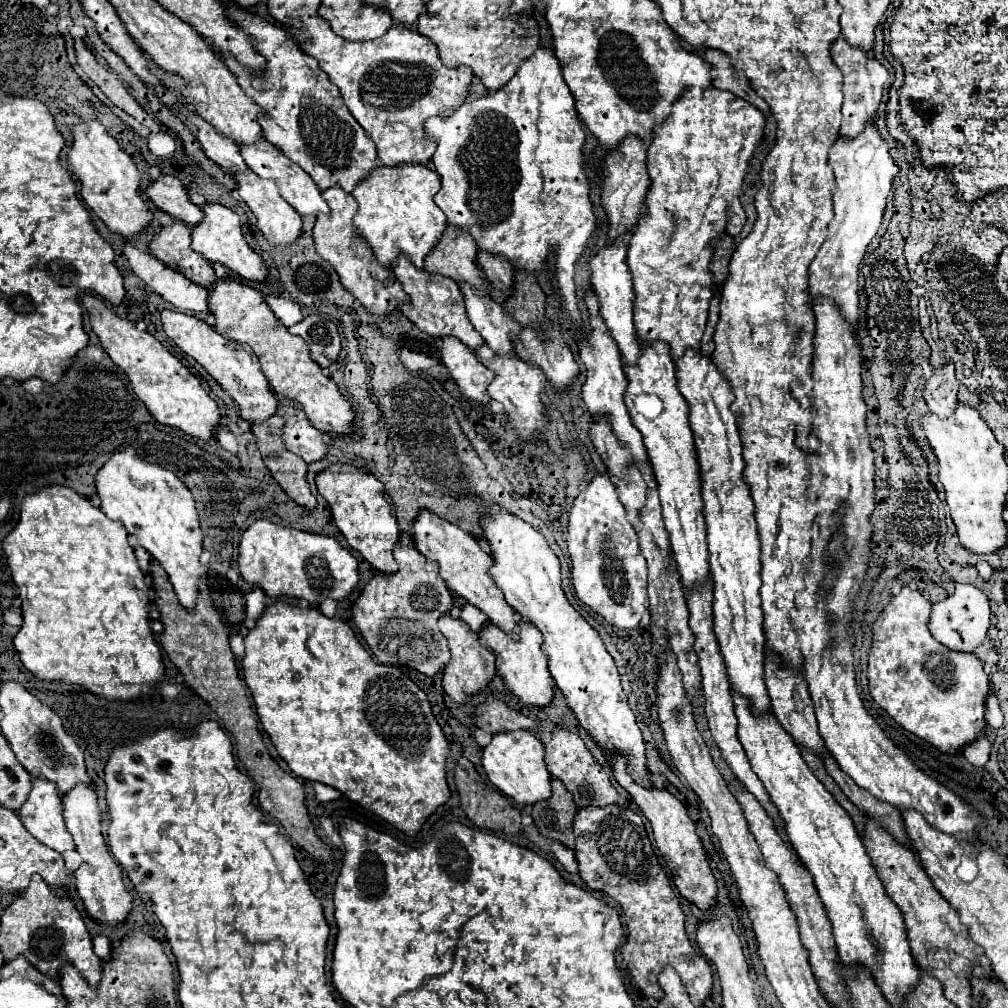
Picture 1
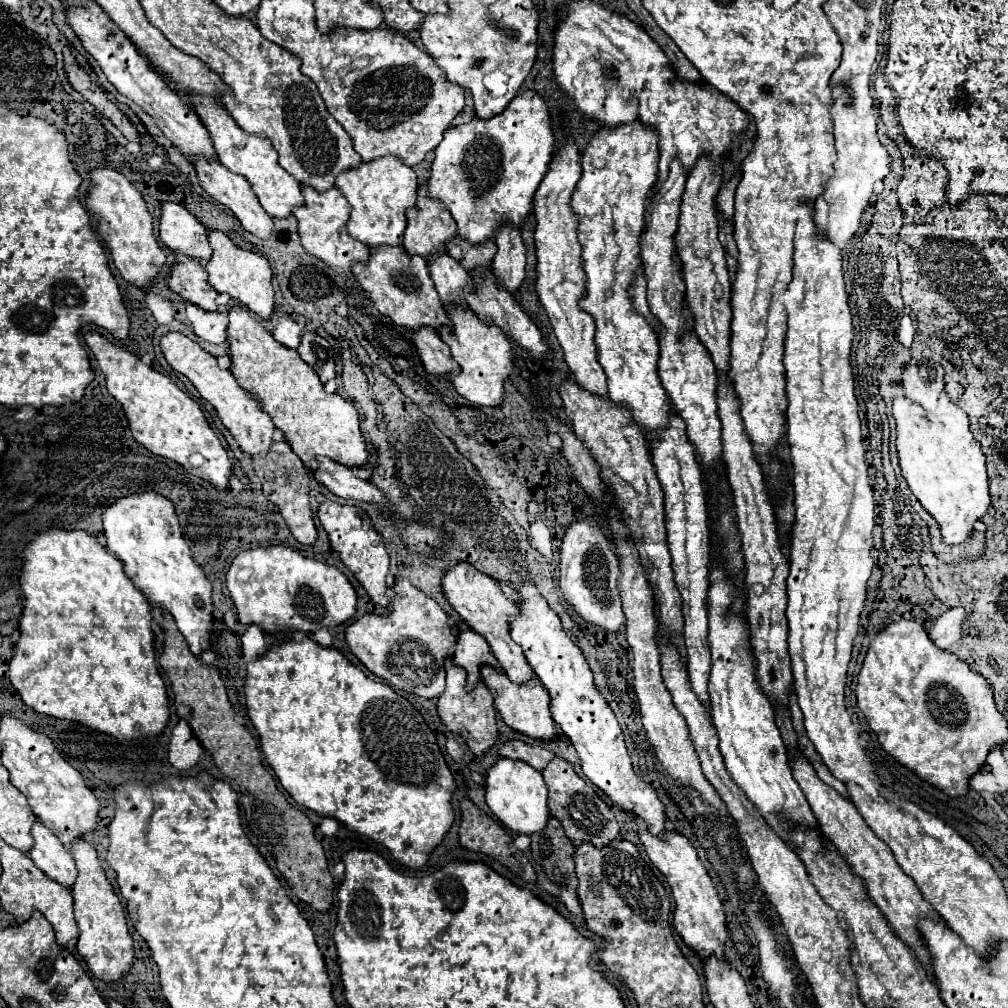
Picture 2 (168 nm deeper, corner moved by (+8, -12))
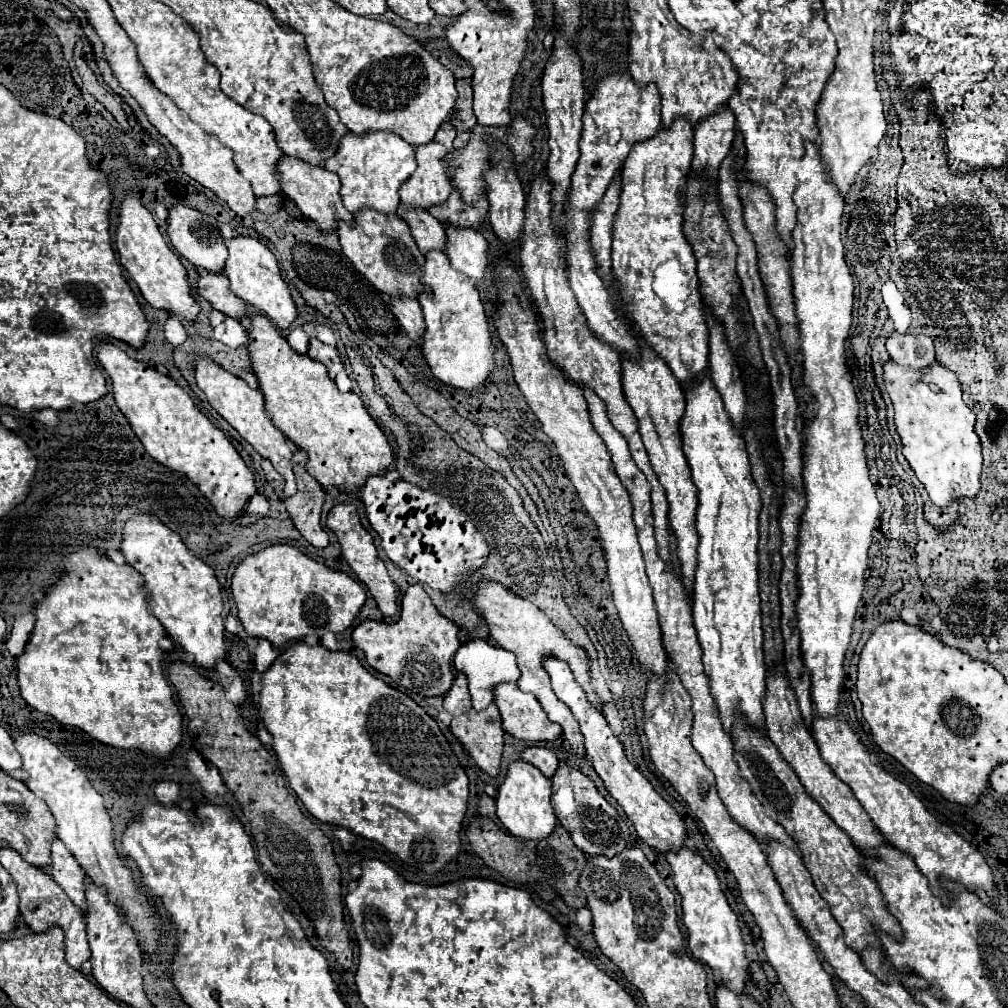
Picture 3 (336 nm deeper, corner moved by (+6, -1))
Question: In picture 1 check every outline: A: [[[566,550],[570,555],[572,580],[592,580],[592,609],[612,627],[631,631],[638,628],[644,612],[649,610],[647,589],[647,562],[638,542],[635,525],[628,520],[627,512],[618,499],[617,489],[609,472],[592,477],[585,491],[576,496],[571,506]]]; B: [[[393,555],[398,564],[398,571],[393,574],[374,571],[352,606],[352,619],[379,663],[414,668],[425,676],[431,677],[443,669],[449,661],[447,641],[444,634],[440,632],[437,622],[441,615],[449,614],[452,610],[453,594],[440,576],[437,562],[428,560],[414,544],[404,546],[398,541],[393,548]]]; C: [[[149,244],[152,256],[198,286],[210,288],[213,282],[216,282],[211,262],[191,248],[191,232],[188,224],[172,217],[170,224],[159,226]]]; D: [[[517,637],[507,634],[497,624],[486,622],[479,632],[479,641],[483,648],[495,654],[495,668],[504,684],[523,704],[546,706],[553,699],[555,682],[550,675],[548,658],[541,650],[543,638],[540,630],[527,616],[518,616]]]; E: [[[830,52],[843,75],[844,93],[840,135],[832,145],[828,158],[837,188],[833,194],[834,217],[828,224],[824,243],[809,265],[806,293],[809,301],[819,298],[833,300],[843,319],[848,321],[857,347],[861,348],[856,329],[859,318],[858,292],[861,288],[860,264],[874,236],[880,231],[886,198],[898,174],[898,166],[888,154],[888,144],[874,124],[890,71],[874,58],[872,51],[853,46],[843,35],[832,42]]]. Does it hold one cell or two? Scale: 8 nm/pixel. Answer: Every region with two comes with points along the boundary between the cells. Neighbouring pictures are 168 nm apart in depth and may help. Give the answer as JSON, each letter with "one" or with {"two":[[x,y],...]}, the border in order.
{"A":"one","B":"one","C":"one","D":"one","E":{"two":[[873,123],[870,122],[854,138],[845,138],[840,135]]}}

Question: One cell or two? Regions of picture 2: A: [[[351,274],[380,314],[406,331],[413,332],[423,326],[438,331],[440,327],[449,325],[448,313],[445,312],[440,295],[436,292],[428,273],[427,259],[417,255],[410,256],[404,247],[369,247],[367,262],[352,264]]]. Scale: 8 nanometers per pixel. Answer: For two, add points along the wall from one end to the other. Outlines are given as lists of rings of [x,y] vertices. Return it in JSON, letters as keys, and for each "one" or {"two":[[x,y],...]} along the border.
{"A":"one"}

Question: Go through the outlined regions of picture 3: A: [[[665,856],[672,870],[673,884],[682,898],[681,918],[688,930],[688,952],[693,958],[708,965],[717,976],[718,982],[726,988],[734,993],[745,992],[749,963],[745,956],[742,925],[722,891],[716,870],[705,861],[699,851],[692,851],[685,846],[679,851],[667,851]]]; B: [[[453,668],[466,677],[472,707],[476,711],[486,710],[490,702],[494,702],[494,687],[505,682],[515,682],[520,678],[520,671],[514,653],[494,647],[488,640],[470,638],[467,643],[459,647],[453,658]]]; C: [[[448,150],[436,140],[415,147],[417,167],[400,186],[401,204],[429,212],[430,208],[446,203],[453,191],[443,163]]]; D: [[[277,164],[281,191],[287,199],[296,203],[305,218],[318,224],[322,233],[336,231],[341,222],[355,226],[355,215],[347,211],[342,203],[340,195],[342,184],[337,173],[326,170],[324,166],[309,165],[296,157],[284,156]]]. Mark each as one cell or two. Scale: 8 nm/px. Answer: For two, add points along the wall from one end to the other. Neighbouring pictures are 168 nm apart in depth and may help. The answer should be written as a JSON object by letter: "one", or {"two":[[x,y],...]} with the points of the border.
{"A":"one","B":"one","C":"one","D":"one"}

